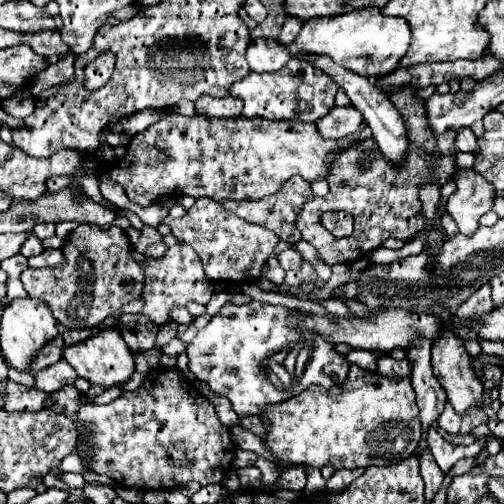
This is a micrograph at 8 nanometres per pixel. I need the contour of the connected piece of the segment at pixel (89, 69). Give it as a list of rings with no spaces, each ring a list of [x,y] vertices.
[[[102,53],[85,67],[84,85],[86,85],[86,89],[92,91],[92,89],[106,85],[112,71],[114,71],[114,55]]]

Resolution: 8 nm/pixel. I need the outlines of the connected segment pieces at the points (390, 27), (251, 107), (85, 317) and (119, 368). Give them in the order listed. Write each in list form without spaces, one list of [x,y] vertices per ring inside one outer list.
[[[362,7],[356,11],[348,11],[344,15],[332,15],[332,19],[308,19],[302,25],[300,35],[288,47],[290,53],[306,51],[306,53],[324,53],[330,55],[338,65],[366,75],[380,77],[394,71],[410,47],[412,29],[406,19],[386,17],[378,7]]]
[[[290,59],[286,67],[268,75],[250,73],[248,77],[236,81],[230,87],[230,95],[244,101],[244,117],[266,117],[270,121],[298,119],[298,121],[318,121],[334,107],[334,95],[338,85],[322,69],[310,65],[302,59]]]
[[[80,223],[64,241],[62,251],[66,255],[66,263],[60,267],[44,267],[44,269],[26,269],[22,271],[22,283],[30,297],[42,299],[56,317],[68,329],[92,329],[104,319],[114,317],[116,311],[122,309],[132,299],[138,299],[142,287],[128,287],[128,279],[132,277],[138,285],[142,285],[142,269],[130,257],[132,245],[128,235],[118,227],[110,225],[102,229],[100,225]]]
[[[104,327],[104,331],[98,331],[86,341],[64,347],[62,357],[76,369],[80,377],[86,377],[90,383],[102,387],[124,383],[134,373],[134,353],[128,349],[120,331],[116,331],[116,327]]]

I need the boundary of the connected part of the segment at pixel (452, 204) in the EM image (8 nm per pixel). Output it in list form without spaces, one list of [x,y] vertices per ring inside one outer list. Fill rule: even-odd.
[[[456,165],[452,179],[456,191],[448,197],[446,211],[452,215],[462,235],[474,235],[480,227],[478,219],[494,207],[496,191],[492,183],[480,177],[474,169],[462,169]]]

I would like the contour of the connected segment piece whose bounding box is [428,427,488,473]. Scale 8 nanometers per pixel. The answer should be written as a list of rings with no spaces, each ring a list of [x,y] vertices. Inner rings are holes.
[[[432,427],[432,431],[428,431],[428,447],[434,455],[434,461],[438,463],[438,467],[444,473],[448,473],[456,461],[466,459],[466,457],[476,457],[486,445],[488,445],[488,439],[478,437],[470,447],[458,447],[458,445],[448,443],[446,439],[442,439],[442,435],[434,427]]]

